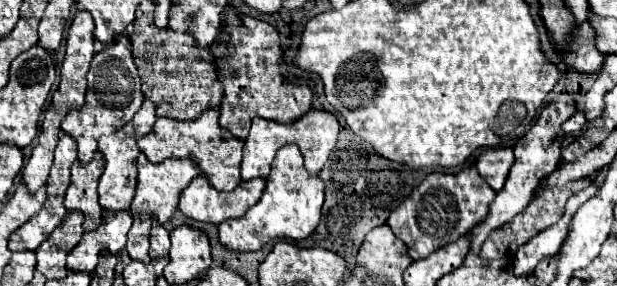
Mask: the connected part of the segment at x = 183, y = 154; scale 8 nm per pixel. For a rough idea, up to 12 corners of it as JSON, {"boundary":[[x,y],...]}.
{"boundary":[[216,108],[158,118],[138,148],[152,162],[190,158],[214,188],[242,182],[242,142]]}

